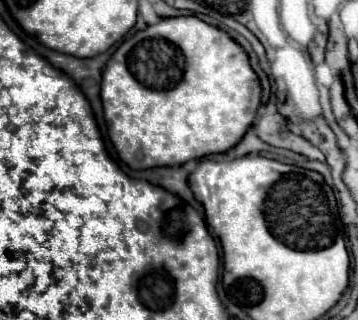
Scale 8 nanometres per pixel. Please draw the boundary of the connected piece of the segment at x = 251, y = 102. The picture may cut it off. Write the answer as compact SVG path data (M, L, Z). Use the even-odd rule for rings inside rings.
M196 16L162 18L158 24L136 32L118 46L102 72L102 104L108 136L118 158L134 170L180 166L188 160L230 150L252 126L260 94L258 76L244 48L226 32Z

